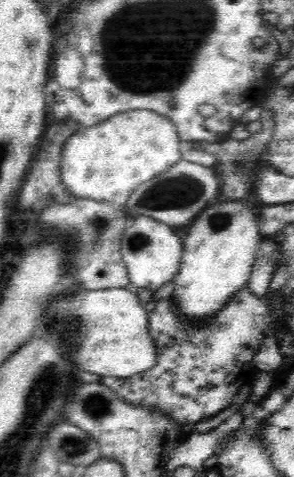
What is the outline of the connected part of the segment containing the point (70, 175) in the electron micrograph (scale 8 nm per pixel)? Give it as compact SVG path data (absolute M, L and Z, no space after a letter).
M145 109L123 111L95 127L81 127L79 133L69 137L63 145L59 169L61 183L77 199L95 199L101 203L113 201L121 207L139 185L177 165L183 159L181 151L181 137L169 119Z

